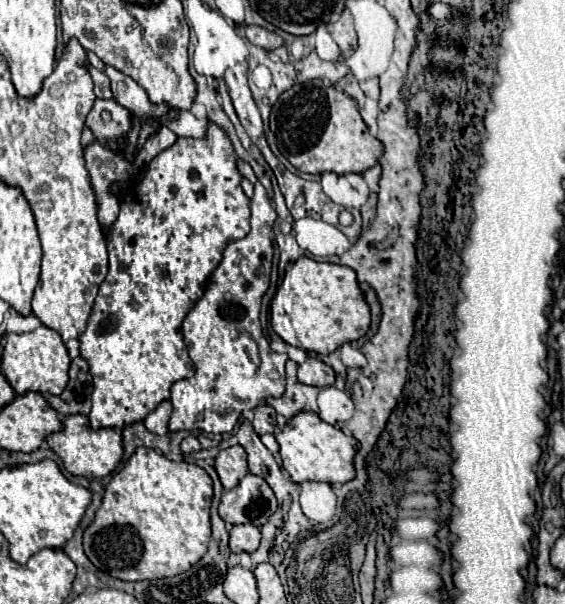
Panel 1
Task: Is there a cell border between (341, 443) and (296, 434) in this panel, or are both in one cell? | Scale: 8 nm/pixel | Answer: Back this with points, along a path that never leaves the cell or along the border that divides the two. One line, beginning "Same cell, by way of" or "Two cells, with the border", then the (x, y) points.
Same cell, by way of (304, 439), (296, 436)

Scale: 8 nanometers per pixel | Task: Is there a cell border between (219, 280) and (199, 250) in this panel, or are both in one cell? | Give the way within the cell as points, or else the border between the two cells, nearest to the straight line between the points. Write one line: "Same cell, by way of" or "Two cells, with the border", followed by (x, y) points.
Two cells, with the border (184, 322), (187, 314), (203, 297), (206, 281), (208, 281), (209, 276), (221, 263), (225, 248), (231, 242), (247, 236), (250, 228)

